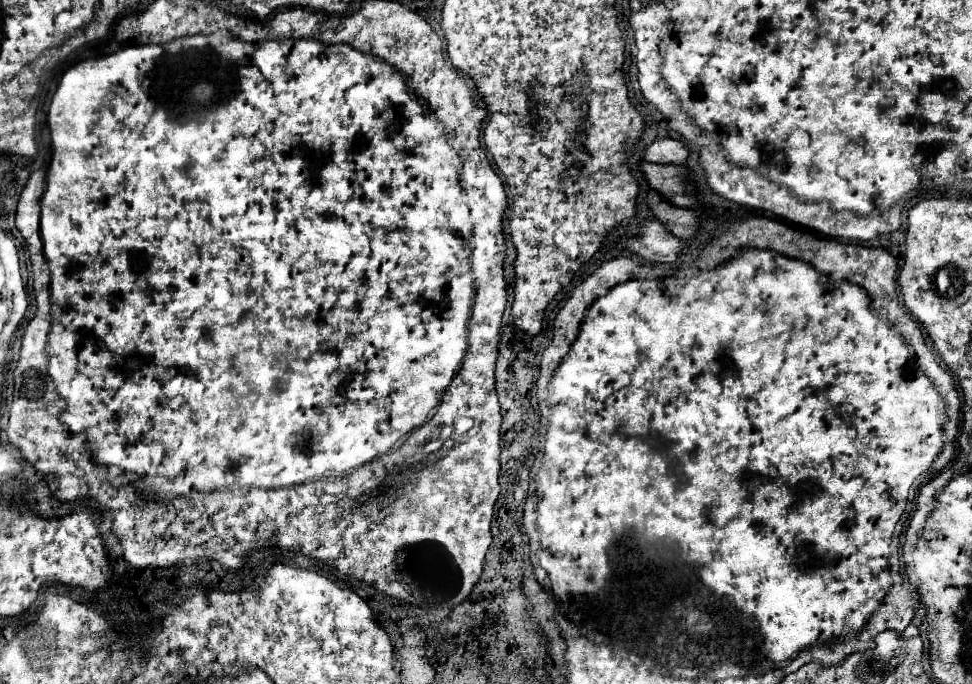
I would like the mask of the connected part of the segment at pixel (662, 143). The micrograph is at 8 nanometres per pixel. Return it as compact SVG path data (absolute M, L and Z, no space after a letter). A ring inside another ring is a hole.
M655 140L645 150L645 160L655 164L685 164L691 150L679 140Z

